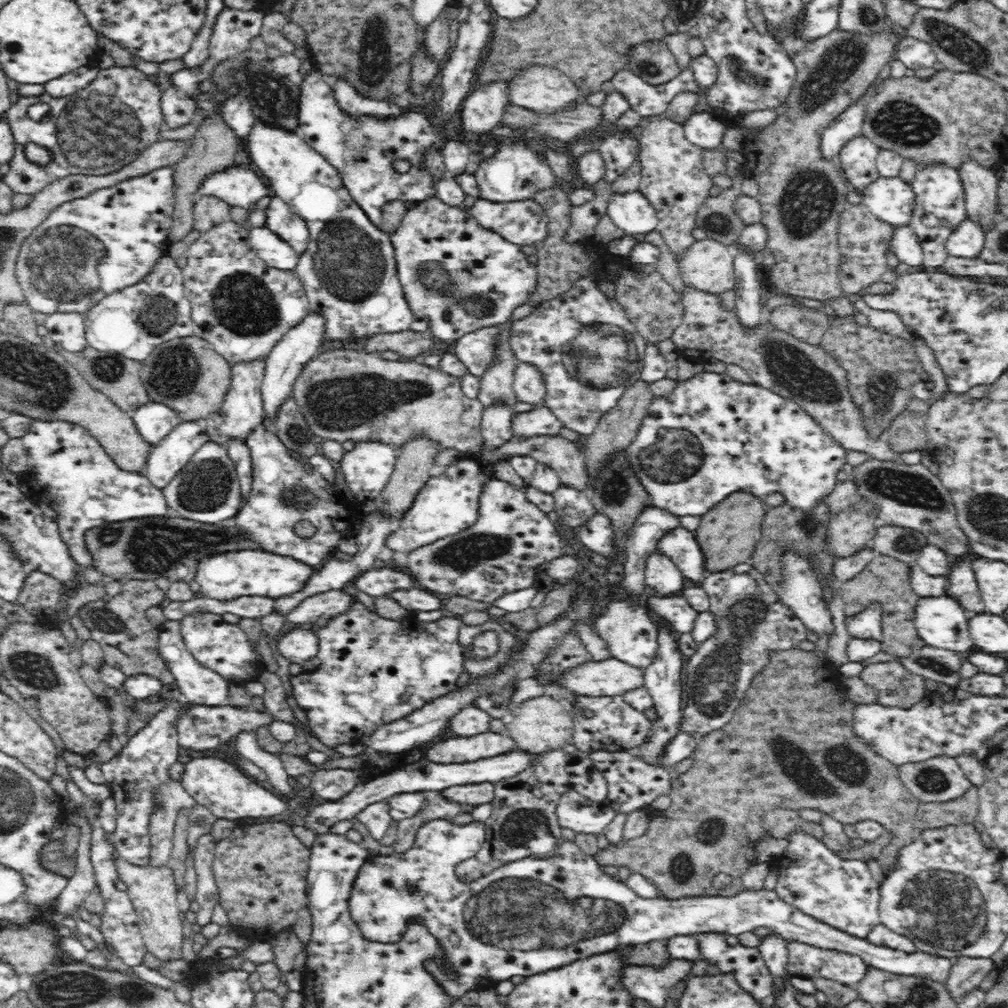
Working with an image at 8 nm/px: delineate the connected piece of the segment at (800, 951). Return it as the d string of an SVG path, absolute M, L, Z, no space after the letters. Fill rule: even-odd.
M788 940L786 946L789 959L787 972L791 976L830 979L854 987L867 974L864 960L848 952L812 947L796 940Z

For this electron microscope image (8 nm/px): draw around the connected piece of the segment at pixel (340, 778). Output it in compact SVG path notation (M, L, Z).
M336 768L322 770L309 775L309 787L313 794L327 801L336 801L354 790L358 784L358 774L354 770Z

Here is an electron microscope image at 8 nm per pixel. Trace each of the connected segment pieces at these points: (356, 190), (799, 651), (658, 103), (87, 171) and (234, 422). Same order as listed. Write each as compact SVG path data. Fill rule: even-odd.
M313 71L304 77L297 77L298 89L298 126L299 136L320 155L338 168L342 174L342 184L358 207L362 208L368 219L376 228L382 228L382 206L388 200L412 200L423 202L434 196L432 175L424 170L422 158L432 144L440 146L442 130L432 126L426 114L408 112L393 119L378 119L372 116L348 117L336 103L331 81L319 71ZM403 158L413 165L406 174L400 174L392 169L392 162Z
M789 648L787 651L784 649L770 649L768 653L767 663L760 668L760 672L754 674L752 682L748 685L748 690L744 691L744 696L739 700L736 712L733 714L733 718L722 728L718 728L718 732L712 732L712 734L702 738L696 746L694 755L694 763L691 768L688 768L683 775L674 779L671 784L671 791L669 797L672 799L671 805L664 809L664 812L660 812L658 816L650 820L648 830L638 838L632 840L622 840L620 843L612 844L604 848L597 848L592 855L596 859L596 862L600 866L615 866L618 868L617 879L624 881L630 876L631 873L640 873L644 875L649 881L654 883L659 889L660 895L664 899L674 900L683 898L684 896L734 896L736 892L742 892L744 887L740 890L736 890L736 814L740 814L742 818L748 818L750 822L748 824L756 824L758 820L758 836L754 838L754 830L750 834L750 846L754 846L754 856L756 856L756 844L760 842L760 832L764 830L764 815L769 809L783 808L788 810L800 810L800 808L812 808L812 810L819 810L829 814L832 818L837 818L838 822L844 823L848 818L854 818L854 822L862 820L875 820L880 823L884 828L883 832L886 832L890 836L889 846L884 848L881 855L876 858L876 862L880 864L880 868L884 872L888 873L892 868L896 867L896 860L898 858L898 852L902 847L912 844L912 841L916 838L917 832L913 827L916 820L916 812L918 812L918 799L908 791L908 787L902 784L900 781L900 775L898 775L898 769L894 764L891 764L888 760L880 756L880 753L876 752L876 749L872 748L872 745L868 745L866 740L862 739L860 735L856 735L854 731L854 712L856 703L849 699L849 696L845 694L845 691L840 687L838 681L838 675L835 667L832 663L832 648L812 648L811 651L804 651L804 648ZM720 872L730 874L731 883L723 888L716 888L712 885L712 878Z
M627 68L621 69L611 81L615 90L628 101L630 109L643 117L665 112L670 100L682 90L698 92L698 88L702 88L696 83L690 68L682 71L676 79L659 86L647 84Z
M106 67L100 68L95 80L88 82L86 88L80 88L80 92L56 98L46 93L38 96L21 96L16 102L11 103L10 108L4 113L6 123L10 129L16 144L16 150L12 160L8 163L9 170L2 180L20 194L36 194L51 182L60 180L70 175L102 176L112 171L117 171L124 165L136 160L142 151L152 144L162 140L160 137L164 118L160 109L161 87L152 81L152 78L142 74L134 67ZM44 102L48 106L48 116L42 120L28 117L28 106ZM26 144L38 144L50 151L50 162L44 166L28 160L25 155Z
M255 359L250 363L232 363L230 388L224 396L220 410L208 415L206 433L211 440L225 445L229 439L246 440L248 434L263 422L264 411L261 398L261 382L265 375L265 359Z

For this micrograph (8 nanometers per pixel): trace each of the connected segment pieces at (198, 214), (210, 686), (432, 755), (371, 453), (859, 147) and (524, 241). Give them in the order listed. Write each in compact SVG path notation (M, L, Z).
M197 196L192 212L192 228L200 233L210 230L216 224L230 221L231 206L215 196Z
M167 620L164 622L163 630L160 631L158 640L160 655L164 656L164 663L167 664L172 676L176 677L176 684L182 697L185 697L194 705L224 706L228 705L228 681L220 673L214 672L211 668L200 664L188 648L181 635L180 622Z
M491 731L476 736L456 736L432 742L423 759L438 763L464 763L491 758L516 749L516 743L510 737Z
M380 441L356 442L352 450L346 451L340 461L339 469L348 484L348 490L352 494L352 504L364 504L370 499L377 498L383 492L383 488L391 480L398 451L391 445Z
M864 136L852 138L838 154L840 166L849 186L863 191L872 181L880 178L876 158L879 147Z
M478 198L470 207L463 204L458 207L474 217L480 224L480 227L500 233L500 236L520 247L532 246L537 242L543 241L548 236L548 217L544 213L544 209L532 199L497 203Z

